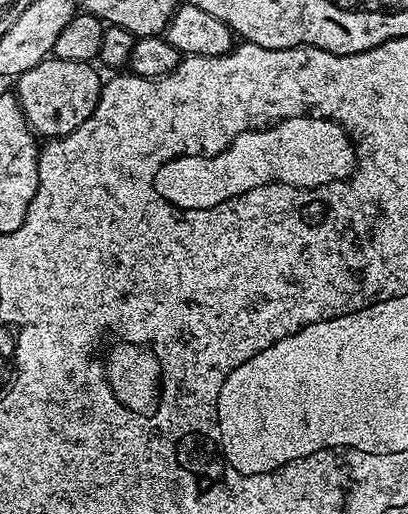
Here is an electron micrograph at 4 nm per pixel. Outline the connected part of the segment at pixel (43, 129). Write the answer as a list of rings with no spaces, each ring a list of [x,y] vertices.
[[[47,58],[32,66],[32,70],[23,76],[17,77],[18,105],[22,107],[26,121],[39,137],[61,138],[88,122],[92,110],[96,110],[98,99],[102,97],[104,80],[103,77],[98,77],[97,71],[99,69],[93,63],[84,60],[64,62]]]

